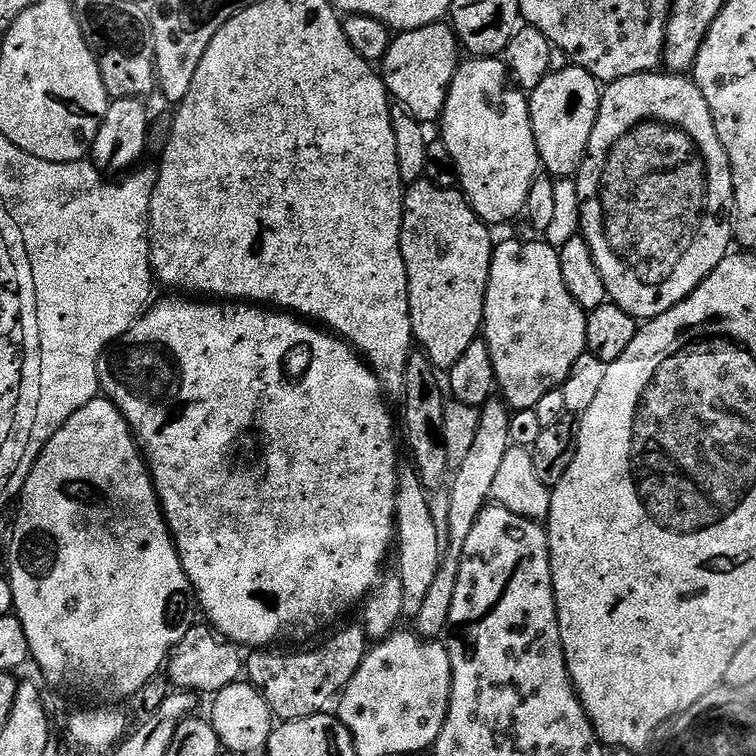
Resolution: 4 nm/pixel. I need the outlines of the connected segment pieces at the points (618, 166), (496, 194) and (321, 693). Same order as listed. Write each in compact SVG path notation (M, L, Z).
M663 71L639 72L621 80L611 81L603 89L600 97L598 118L594 122L594 134L590 134L588 149L584 161L575 174L578 202L580 203L580 232L594 254L594 262L598 266L598 274L602 274L602 282L606 282L608 300L618 305L626 314L630 314L637 322L647 322L666 314L678 302L689 296L713 270L729 255L734 244L732 230L732 171L726 158L726 150L718 138L718 130L714 130L714 118L710 114L710 106L702 94L696 81L684 74L665 74Z
M468 58L456 70L456 76L446 98L444 115L438 121L439 135L446 150L452 153L456 163L459 191L464 193L468 204L476 211L481 220L489 226L515 221L526 206L530 186L536 180L542 165L538 146L534 142L534 130L530 122L528 96L515 87L508 88L510 77L505 61L500 58Z
M356 623L330 637L321 648L312 648L309 652L252 650L246 656L246 680L266 698L266 706L270 706L277 721L318 716L331 700L333 703L339 697L350 678L358 674L358 666L362 666L369 647L368 636Z

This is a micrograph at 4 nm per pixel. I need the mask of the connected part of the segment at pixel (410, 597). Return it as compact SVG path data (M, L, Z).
M401 467L396 477L398 551L394 556L394 564L396 560L395 571L402 582L404 607L409 613L415 614L421 610L423 598L438 575L442 557L442 528L431 513L429 489L420 481L420 474L415 467L407 467Z

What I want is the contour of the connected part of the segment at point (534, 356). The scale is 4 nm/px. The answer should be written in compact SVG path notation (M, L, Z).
M509 238L493 247L482 339L488 343L496 388L509 409L535 408L544 395L566 382L570 366L588 347L588 319L566 290L560 254L551 244Z

